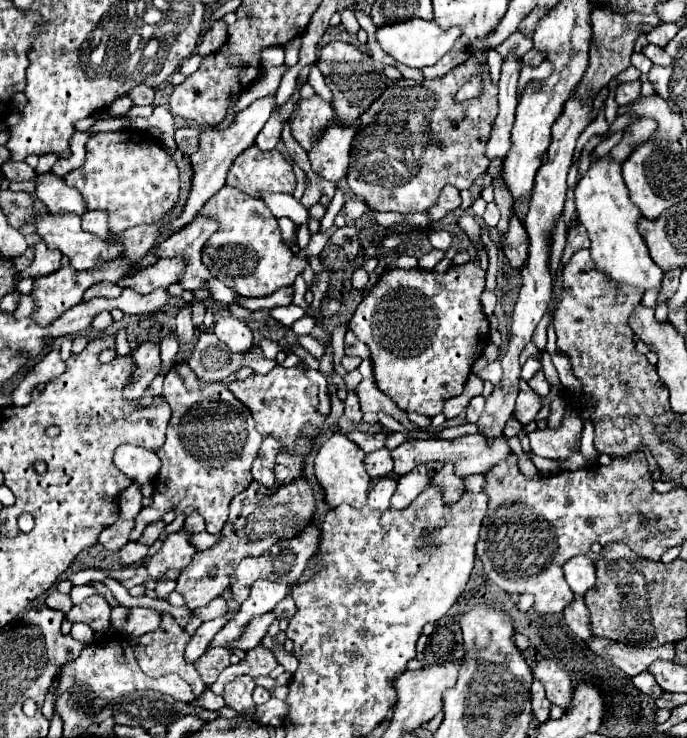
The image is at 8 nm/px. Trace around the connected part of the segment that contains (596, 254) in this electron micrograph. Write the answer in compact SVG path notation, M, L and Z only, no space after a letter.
M602 156L590 164L590 170L576 186L576 208L578 222L584 224L592 242L592 260L604 274L616 282L624 282L640 290L660 288L664 274L650 258L646 242L638 232L640 210L628 198L628 188L622 180L618 162L614 162L610 156Z

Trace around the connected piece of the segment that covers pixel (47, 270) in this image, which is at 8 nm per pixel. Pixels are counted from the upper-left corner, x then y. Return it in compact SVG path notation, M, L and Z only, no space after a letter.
M44 242L34 244L34 262L24 270L20 276L22 278L38 278L38 276L48 276L60 268L60 258L62 254L56 250L48 250Z

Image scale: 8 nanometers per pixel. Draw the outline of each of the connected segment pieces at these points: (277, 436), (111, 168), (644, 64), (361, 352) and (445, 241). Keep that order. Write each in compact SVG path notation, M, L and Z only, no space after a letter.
M298 364L294 368L274 366L274 370L268 372L266 376L252 374L246 380L230 382L228 390L250 410L256 422L256 430L262 434L262 446L258 450L256 462L252 462L252 476L256 482L270 488L274 484L274 460L280 448L292 450L292 454L310 454L312 450L312 442L296 442L296 440L302 424L324 422L324 416L316 412L318 390L304 374L304 364Z
M116 130L116 132L94 134L86 142L86 162L84 162L84 166L66 174L64 180L66 180L66 184L74 186L84 196L86 210L108 212L110 234L122 234L124 230L128 230L132 226L156 222L156 218L162 218L168 210L172 210L176 206L178 188L180 188L178 168L176 168L176 162L172 160L172 156L166 154L162 150L162 146L158 146L152 140L146 140L146 136L136 132L136 130Z
M633 53L631 56L631 62L634 67L636 67L642 74L647 74L651 67L652 62L650 59L646 58L644 54L640 53Z
M352 330L346 332L346 346L344 346L344 350L346 350L348 356L360 356L362 360L364 360L364 358L370 358L368 346L366 346L364 342L360 342L360 340L354 336Z
M434 230L434 232L430 232L430 234L428 234L428 238L430 238L432 246L434 246L434 248L438 248L438 250L448 250L450 240L452 240L450 232L446 232L446 230Z

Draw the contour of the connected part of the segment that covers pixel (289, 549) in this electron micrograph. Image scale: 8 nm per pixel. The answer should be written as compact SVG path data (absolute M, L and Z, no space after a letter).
M310 524L310 526L302 528L294 538L288 538L288 540L282 540L282 542L274 544L262 556L258 556L258 558L244 558L238 564L238 568L232 572L232 582L230 582L232 600L236 604L242 604L248 598L248 590L250 590L252 582L258 580L258 578L274 580L274 582L284 582L284 584L292 586L292 582L296 582L296 578L300 578L300 574L304 572L304 566L308 564L308 558L312 558L312 554L316 554L318 542L320 542L320 528Z

